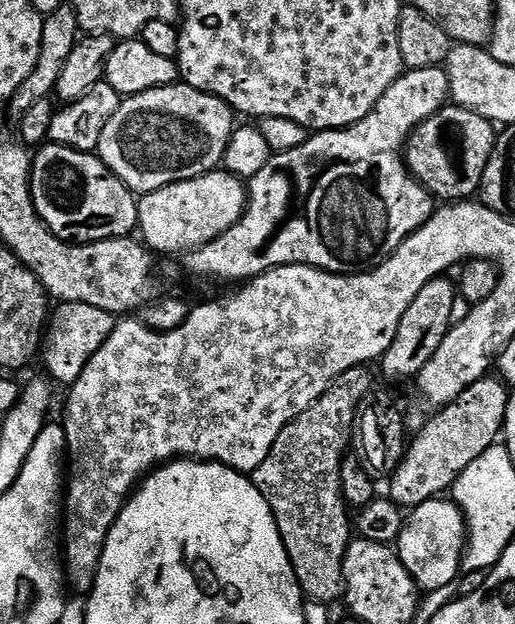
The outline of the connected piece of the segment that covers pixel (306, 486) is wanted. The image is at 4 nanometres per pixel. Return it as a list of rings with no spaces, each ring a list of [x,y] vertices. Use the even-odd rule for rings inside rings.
[[[366,367],[350,369],[338,378],[317,403],[308,407],[308,411],[301,413],[292,423],[288,423],[284,431],[280,431],[268,459],[264,459],[264,463],[260,463],[260,467],[252,474],[254,486],[260,495],[264,495],[268,507],[272,507],[272,515],[278,524],[298,585],[309,600],[311,597],[322,605],[330,605],[333,601],[341,602],[346,591],[344,559],[352,540],[352,517],[346,514],[348,502],[342,495],[342,458],[347,456],[350,436],[355,436],[360,410],[367,400],[365,397],[370,393],[368,370]]]

